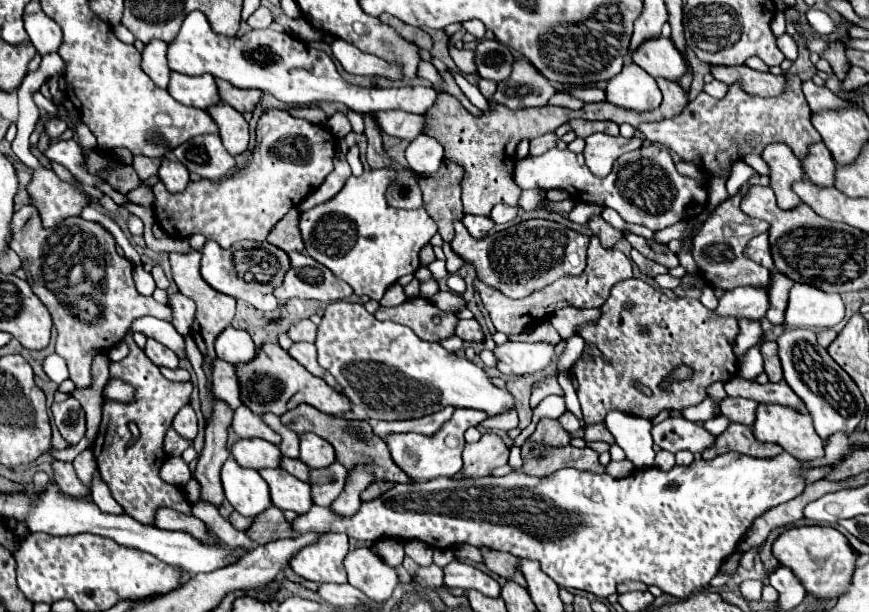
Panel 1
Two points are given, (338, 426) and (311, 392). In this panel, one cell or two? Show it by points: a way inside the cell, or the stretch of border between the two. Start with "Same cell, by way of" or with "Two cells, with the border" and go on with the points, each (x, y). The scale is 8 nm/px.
Two cells, with the border (280, 416), (300, 404), (312, 405), (321, 413), (327, 415), (340, 416), (352, 412)

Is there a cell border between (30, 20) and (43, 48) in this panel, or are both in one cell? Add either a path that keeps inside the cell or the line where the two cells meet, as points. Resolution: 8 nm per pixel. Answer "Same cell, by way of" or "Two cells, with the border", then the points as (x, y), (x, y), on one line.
Same cell, by way of (36, 34)

